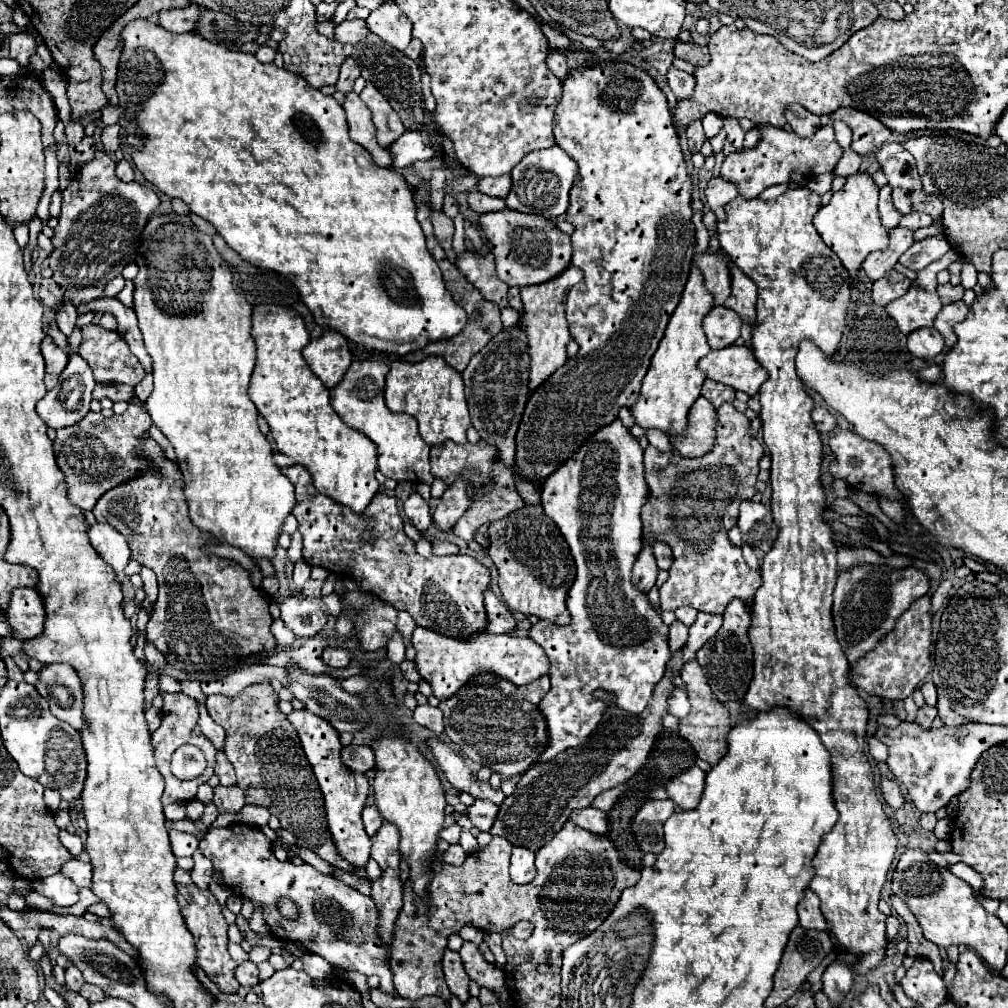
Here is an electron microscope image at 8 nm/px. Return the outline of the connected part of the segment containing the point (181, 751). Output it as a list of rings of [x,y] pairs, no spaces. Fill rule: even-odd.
[[[182,744],[172,756],[172,774],[176,778],[190,780],[194,778],[192,774],[200,774],[204,766],[206,766],[204,754],[196,746],[190,746],[190,744]]]

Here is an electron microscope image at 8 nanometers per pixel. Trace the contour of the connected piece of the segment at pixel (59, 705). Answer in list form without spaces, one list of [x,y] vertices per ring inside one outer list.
[[[48,664],[40,670],[36,684],[38,692],[48,698],[52,714],[68,722],[72,728],[82,730],[84,726],[84,690],[78,672],[70,664]]]

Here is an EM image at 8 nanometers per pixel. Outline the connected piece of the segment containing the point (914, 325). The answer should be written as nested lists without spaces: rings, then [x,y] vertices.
[[[954,248],[948,250],[940,260],[932,262],[930,266],[926,266],[916,274],[916,280],[912,282],[910,290],[904,296],[900,296],[898,300],[886,306],[888,314],[896,320],[898,328],[904,334],[910,334],[924,326],[930,328],[934,324],[936,314],[942,310],[942,302],[936,292],[936,286],[938,286],[936,274],[948,268],[958,258],[960,254]]]

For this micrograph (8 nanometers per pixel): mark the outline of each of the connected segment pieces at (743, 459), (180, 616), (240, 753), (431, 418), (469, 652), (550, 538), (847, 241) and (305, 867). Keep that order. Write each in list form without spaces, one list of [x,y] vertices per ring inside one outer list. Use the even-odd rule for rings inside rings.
[[[730,402],[718,408],[718,430],[716,442],[710,454],[694,460],[686,460],[680,454],[662,454],[656,448],[644,452],[644,476],[650,488],[648,502],[642,506],[642,530],[652,532],[658,540],[666,542],[674,552],[674,562],[670,566],[670,578],[660,586],[660,608],[676,610],[680,606],[692,606],[698,612],[722,614],[732,598],[742,598],[750,602],[758,586],[762,584],[760,572],[750,570],[742,558],[742,550],[732,546],[726,532],[736,524],[740,502],[756,494],[758,480],[758,460],[764,450],[756,438],[750,436],[750,420],[738,412]]]
[[[144,434],[136,444],[136,452],[142,454],[150,466],[142,470],[142,474],[102,494],[92,512],[98,522],[116,528],[126,538],[132,550],[132,558],[138,560],[142,566],[152,568],[158,576],[160,592],[146,626],[148,644],[156,646],[172,668],[186,674],[230,672],[250,656],[274,652],[276,638],[270,632],[270,598],[266,598],[252,584],[250,572],[244,566],[202,550],[202,544],[212,538],[208,534],[198,534],[198,530],[190,526],[190,518],[186,514],[186,500],[182,498],[182,474],[178,466],[164,456],[162,446],[152,436]]]
[[[270,681],[248,686],[236,698],[220,694],[208,696],[206,706],[212,720],[226,730],[224,754],[236,770],[238,786],[242,786],[246,792],[246,802],[266,806],[274,816],[278,816],[282,828],[296,836],[298,846],[314,850],[332,866],[366,878],[366,870],[354,870],[354,866],[346,866],[346,862],[338,858],[334,842],[330,842],[330,832],[326,832],[322,792],[294,726],[278,708],[278,694]]]
[[[384,353],[372,354],[368,359],[370,361],[381,361],[390,366],[390,374],[386,376],[386,406],[392,412],[406,412],[418,420],[418,432],[422,440],[428,446],[438,446],[444,440],[454,440],[458,444],[466,442],[466,430],[472,426],[470,414],[468,414],[468,404],[464,398],[464,382],[460,372],[456,372],[452,366],[446,364],[444,358],[438,356],[428,356],[422,362],[402,362],[402,360],[388,360]]]
[[[416,628],[412,636],[412,644],[416,648],[416,668],[434,688],[434,696],[438,700],[446,700],[456,694],[466,682],[476,678],[482,672],[498,674],[504,680],[514,682],[516,686],[528,684],[544,674],[548,674],[548,658],[546,652],[534,644],[530,638],[512,638],[506,634],[490,634],[486,630],[476,632],[470,638],[448,638],[438,632]]]
[[[510,516],[488,526],[488,556],[498,568],[498,584],[510,610],[524,616],[534,614],[554,624],[570,624],[566,592],[574,582],[574,560],[560,530],[546,516]],[[494,544],[504,544],[496,548]]]
[[[868,172],[850,174],[842,190],[834,192],[832,200],[826,206],[822,206],[814,216],[814,226],[818,234],[822,236],[824,244],[840,256],[852,280],[856,276],[856,270],[872,250],[882,250],[888,246],[888,230],[882,226],[878,214],[878,192],[880,186]]]
[[[246,824],[246,828],[216,828],[216,848],[200,848],[200,852],[212,860],[216,872],[220,872],[222,880],[236,896],[242,894],[256,910],[262,910],[272,936],[278,936],[282,942],[298,942],[310,952],[322,956],[334,968],[378,976],[378,988],[390,996],[398,996],[386,958],[386,946],[382,944],[378,930],[380,912],[370,896],[360,894],[334,876],[320,874],[309,864],[294,865],[276,860],[272,842],[258,826]],[[282,898],[296,904],[298,914],[294,920],[278,914],[278,902]]]

